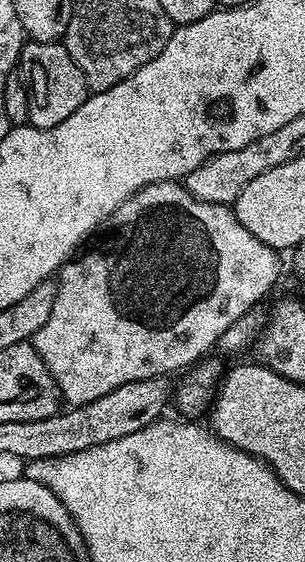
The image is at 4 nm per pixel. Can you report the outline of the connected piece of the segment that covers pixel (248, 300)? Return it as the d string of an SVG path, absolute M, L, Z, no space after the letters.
M182 182L154 183L141 189L115 210L113 223L116 223L117 234L131 239L131 248L128 249L127 255L118 255L115 251L91 251L88 255L80 254L64 263L57 272L59 288L53 301L53 313L49 313L49 321L41 325L33 340L37 353L57 381L62 402L71 407L80 407L89 401L97 401L97 397L105 397L105 393L113 393L117 385L125 385L129 381L141 381L145 377L158 375L167 377L170 376L170 371L182 372L190 368L210 352L207 350L212 350L216 346L225 329L229 329L247 311L258 308L260 306L258 303L270 293L271 286L279 279L280 256L274 249L257 241L257 237L253 237L253 233L249 233L249 229L245 229L245 225L237 221L234 210L228 204L197 201L197 197L193 197L184 189Z

